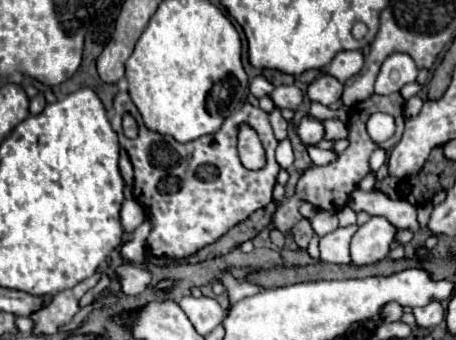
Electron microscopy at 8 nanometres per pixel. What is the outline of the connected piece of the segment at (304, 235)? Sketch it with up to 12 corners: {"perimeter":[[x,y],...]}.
{"perimeter":[[309,219],[295,225],[295,243],[307,249],[313,233]]}

